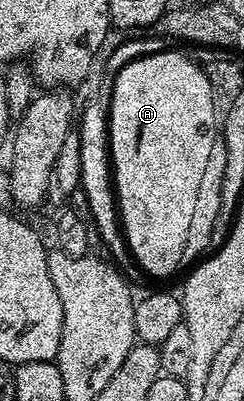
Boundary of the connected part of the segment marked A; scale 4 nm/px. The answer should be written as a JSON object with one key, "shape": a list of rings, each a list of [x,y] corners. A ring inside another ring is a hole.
{"shape":[[[159,49],[152,55],[144,55],[141,59],[134,59],[128,65],[124,65],[124,69],[120,69],[120,73],[115,76],[113,84],[113,94],[110,96],[110,142],[109,142],[109,156],[112,160],[113,168],[113,189],[116,192],[117,198],[117,209],[120,212],[120,224],[121,230],[124,232],[124,238],[126,246],[129,248],[130,254],[133,256],[133,262],[142,269],[147,276],[151,275],[170,275],[175,274],[179,270],[178,268],[178,255],[182,255],[182,243],[186,243],[186,227],[190,227],[190,211],[194,211],[194,191],[198,191],[198,187],[201,183],[207,182],[208,175],[206,175],[206,170],[210,167],[210,158],[214,155],[214,143],[216,147],[216,136],[220,131],[220,115],[214,112],[214,106],[216,106],[216,100],[214,98],[214,90],[212,85],[208,81],[205,70],[201,66],[197,67],[192,60],[186,55],[181,55],[178,51],[165,51],[165,49]]]}

